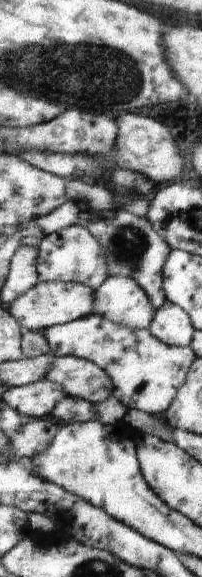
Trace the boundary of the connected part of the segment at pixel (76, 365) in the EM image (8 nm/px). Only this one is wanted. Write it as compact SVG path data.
M53 356L53 364L43 379L60 384L67 395L98 404L112 394L113 380L93 361L78 356Z

